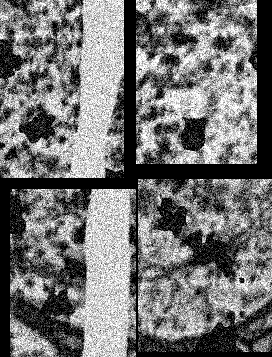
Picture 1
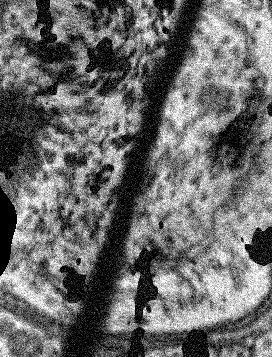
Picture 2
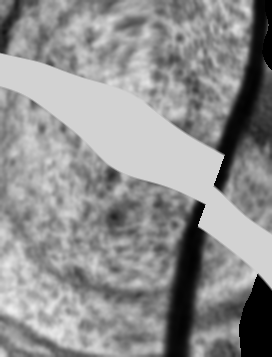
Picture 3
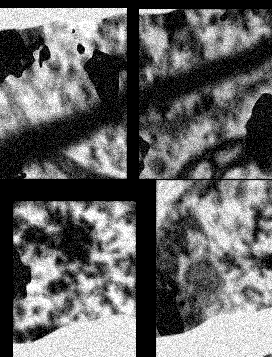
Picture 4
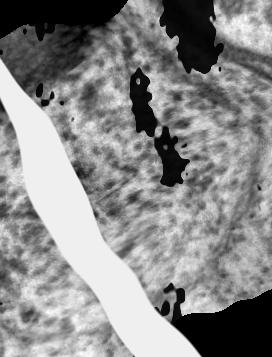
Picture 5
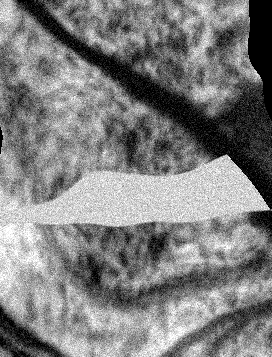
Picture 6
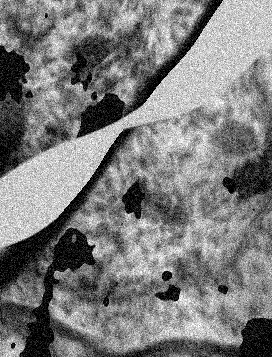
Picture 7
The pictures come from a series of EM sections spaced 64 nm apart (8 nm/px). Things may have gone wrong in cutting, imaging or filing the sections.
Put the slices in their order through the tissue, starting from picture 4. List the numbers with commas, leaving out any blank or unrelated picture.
4, 7, 2, 6, 3, 1, 5

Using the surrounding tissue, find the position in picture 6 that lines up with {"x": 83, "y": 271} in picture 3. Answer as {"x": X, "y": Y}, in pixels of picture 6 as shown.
{"x": 96, "y": 261}

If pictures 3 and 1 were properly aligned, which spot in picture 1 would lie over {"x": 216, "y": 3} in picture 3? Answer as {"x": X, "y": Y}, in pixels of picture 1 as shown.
{"x": 64, "y": 11}

